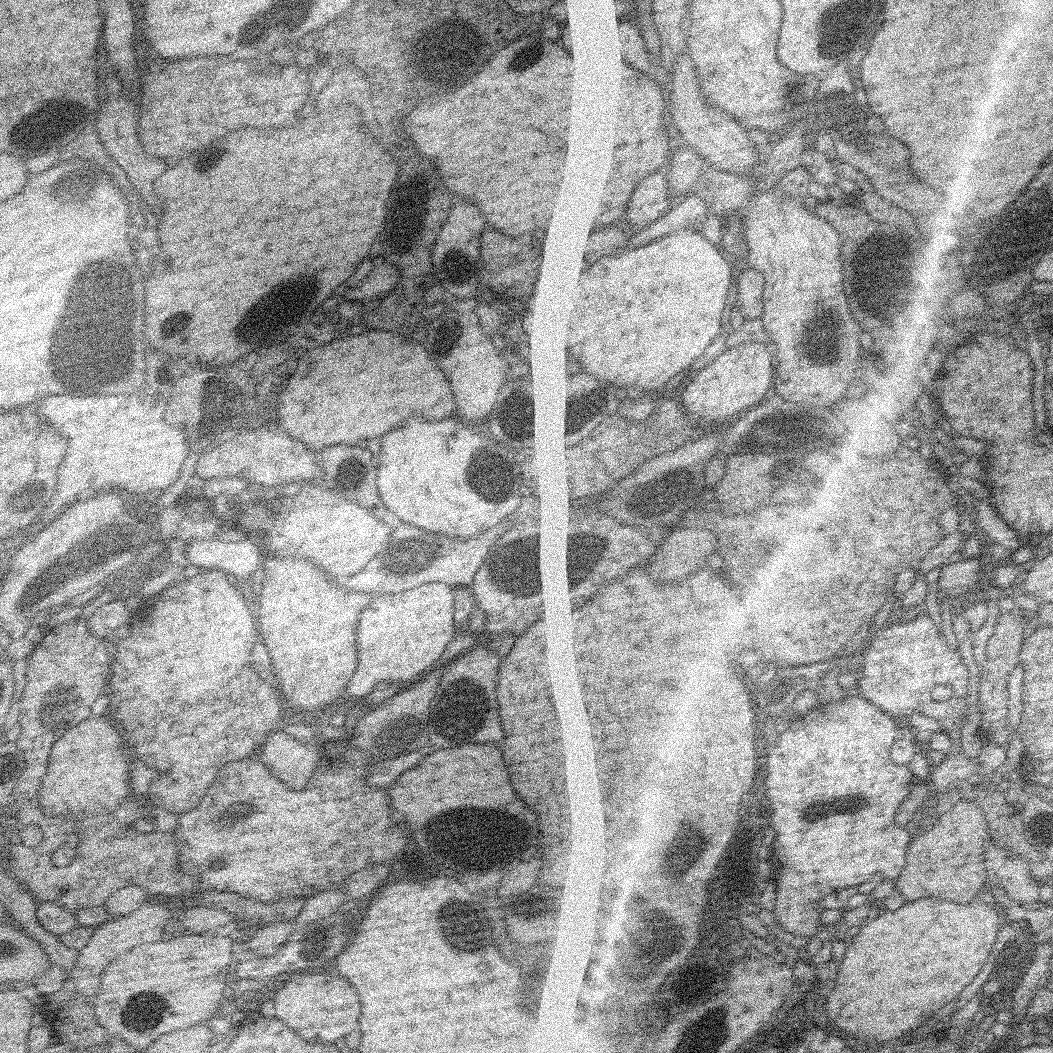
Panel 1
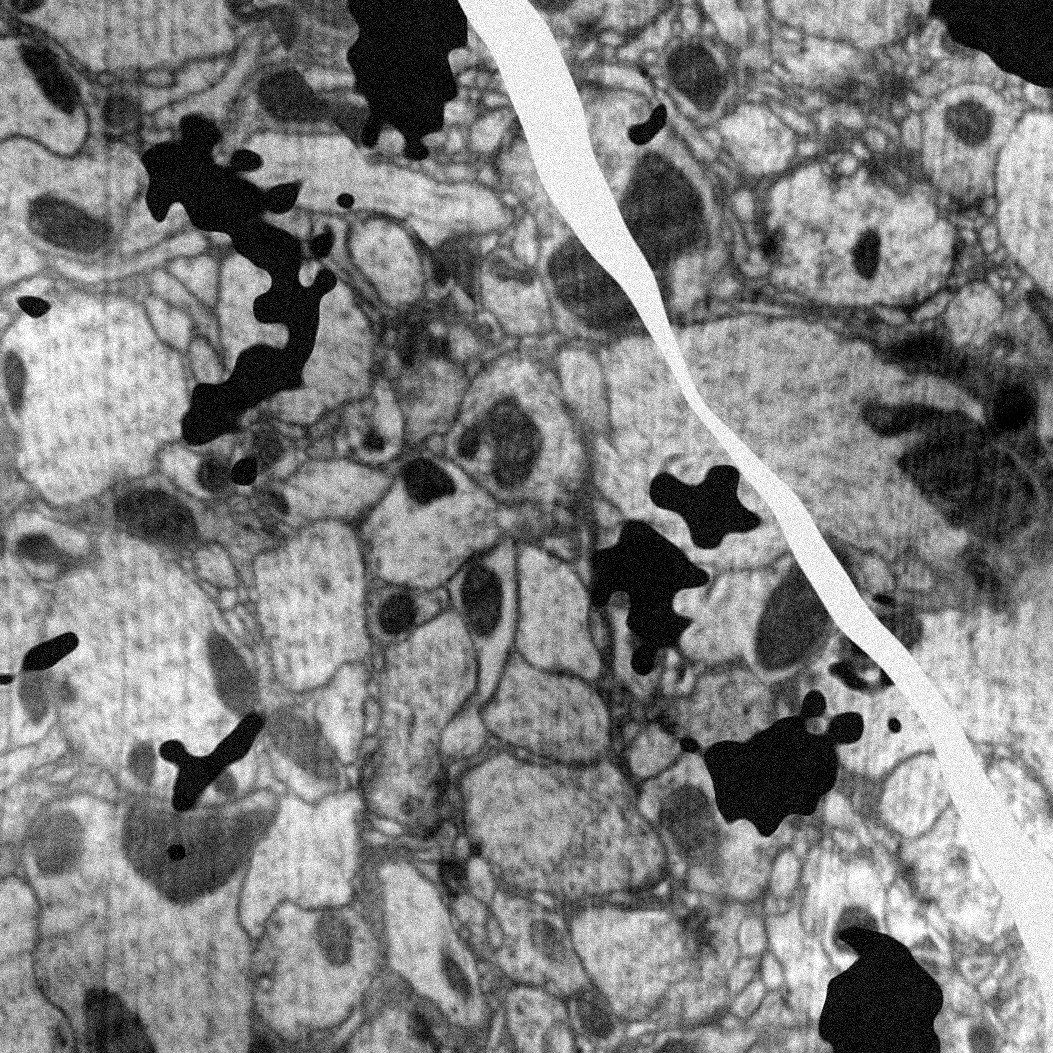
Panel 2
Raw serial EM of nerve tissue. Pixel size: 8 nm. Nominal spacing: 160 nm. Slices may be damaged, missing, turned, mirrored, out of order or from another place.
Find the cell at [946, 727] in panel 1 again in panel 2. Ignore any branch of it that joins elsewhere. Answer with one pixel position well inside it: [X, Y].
[762, 145]

